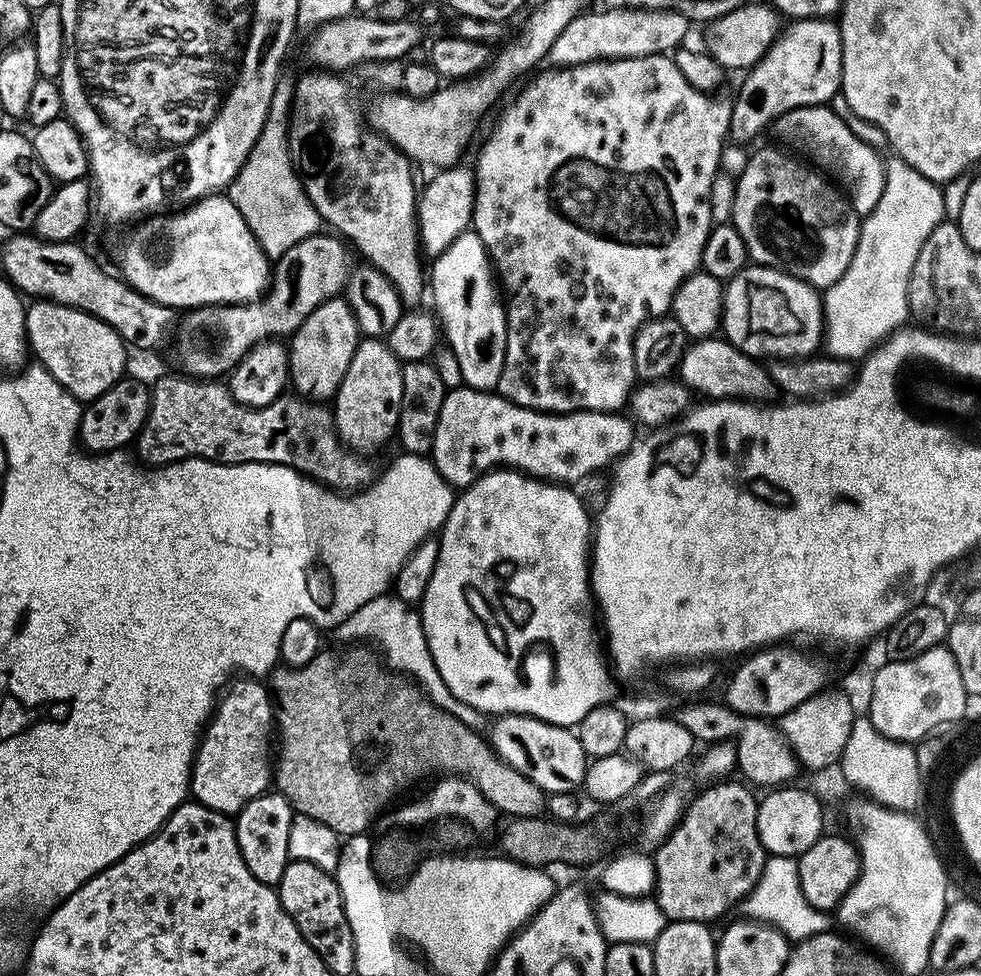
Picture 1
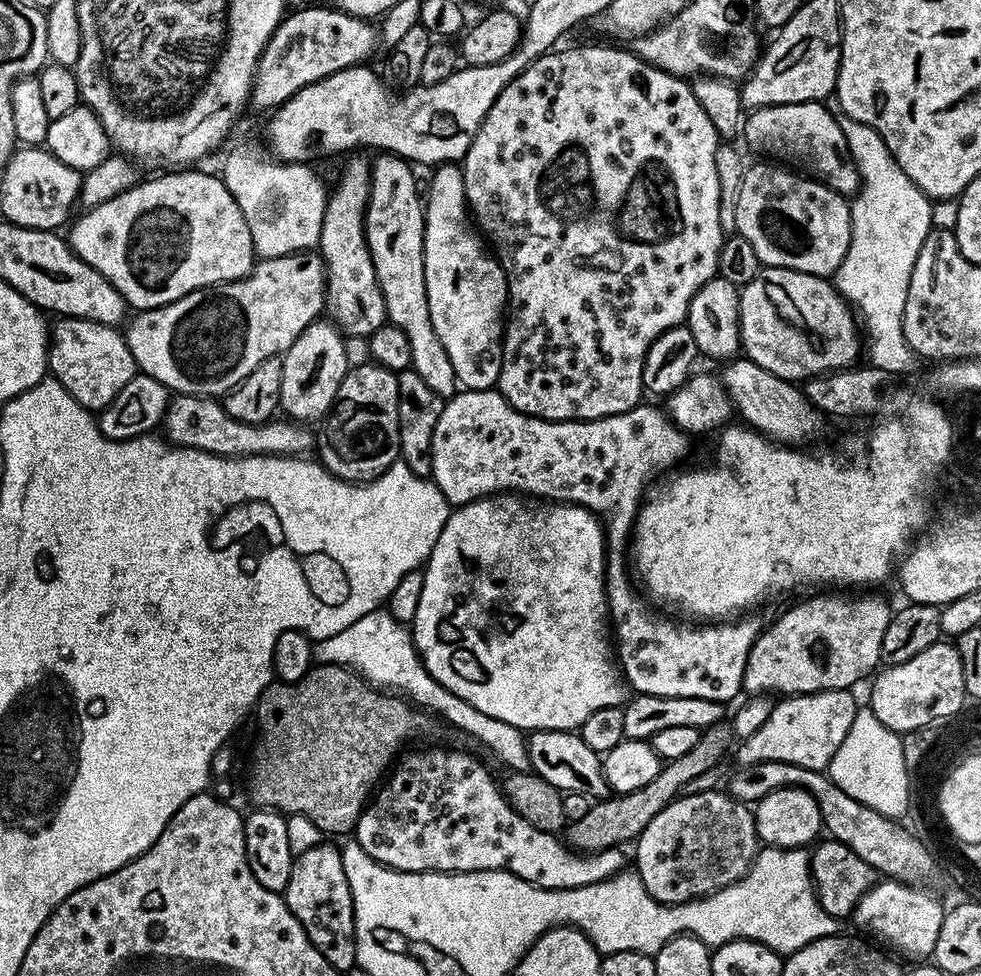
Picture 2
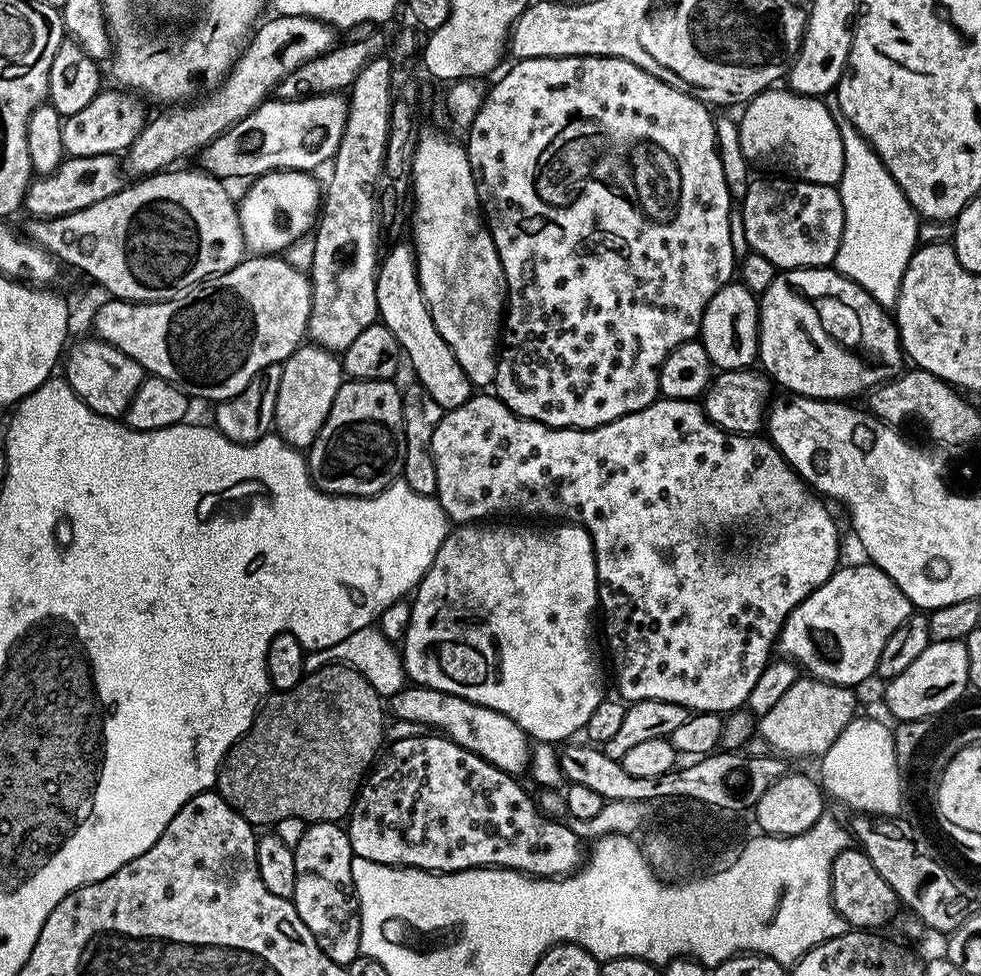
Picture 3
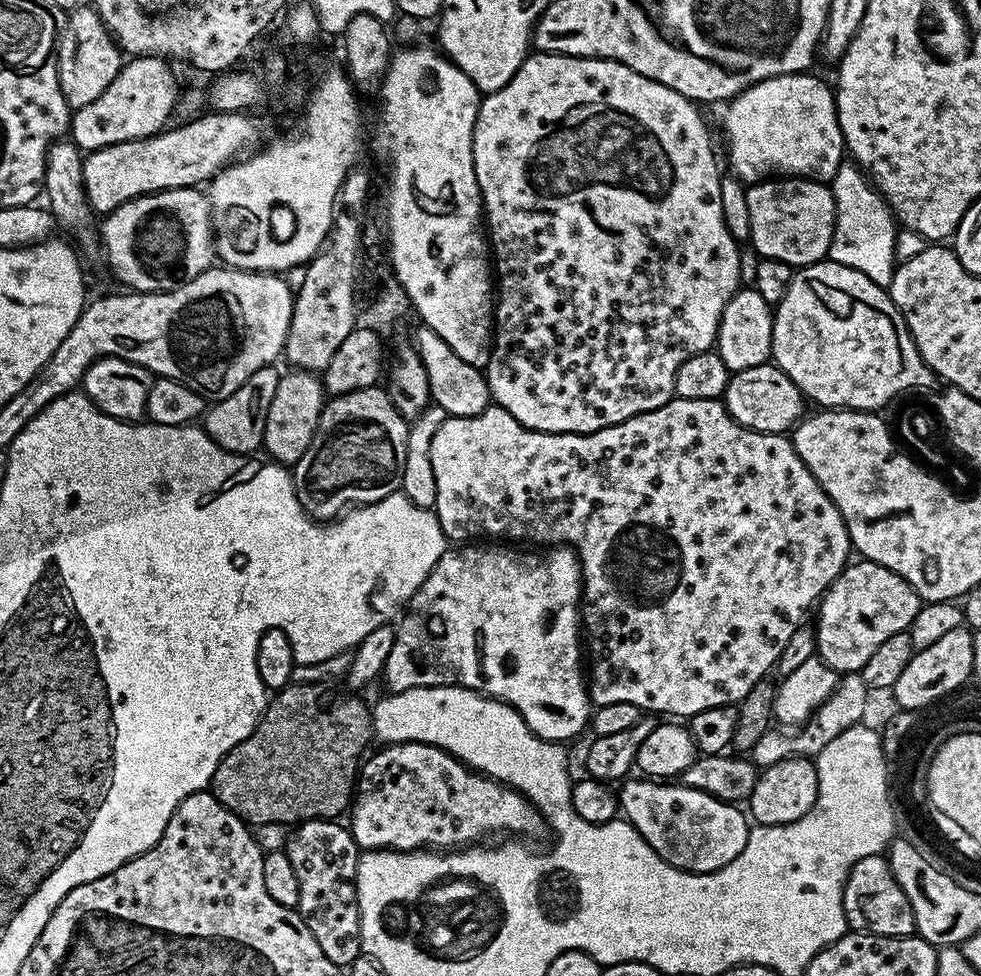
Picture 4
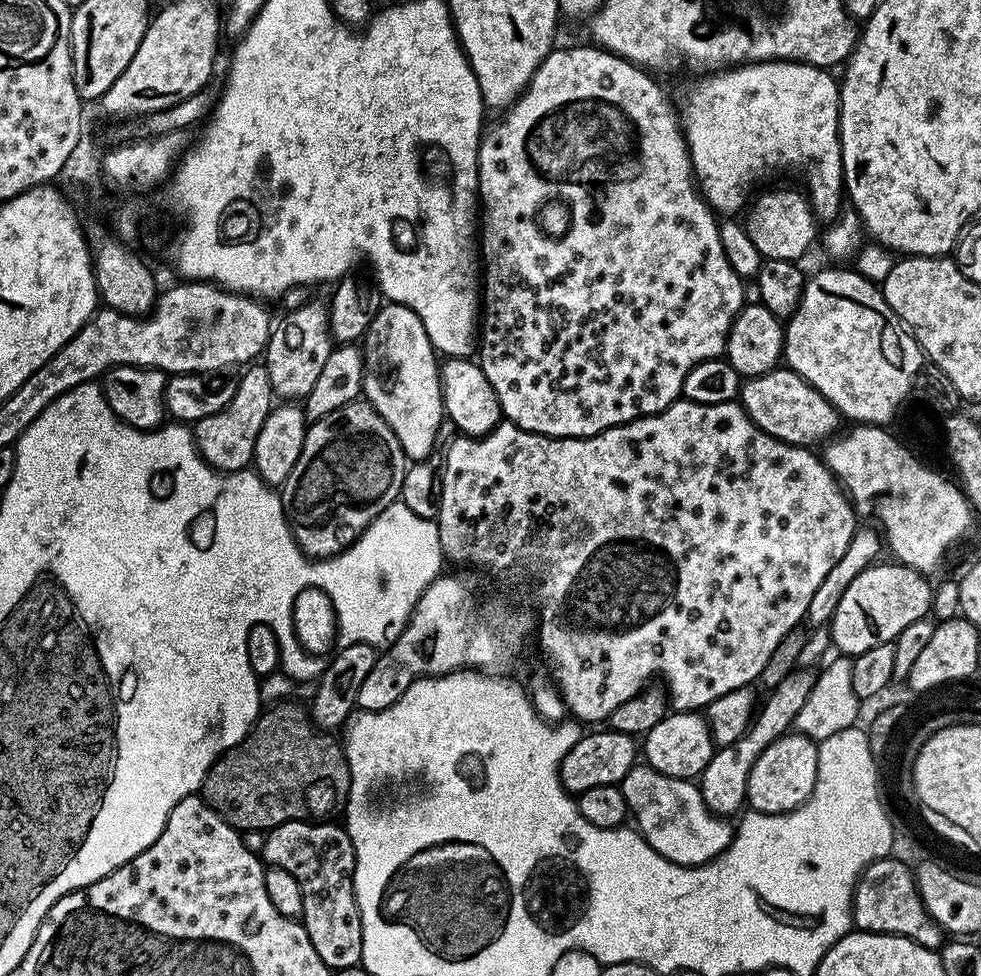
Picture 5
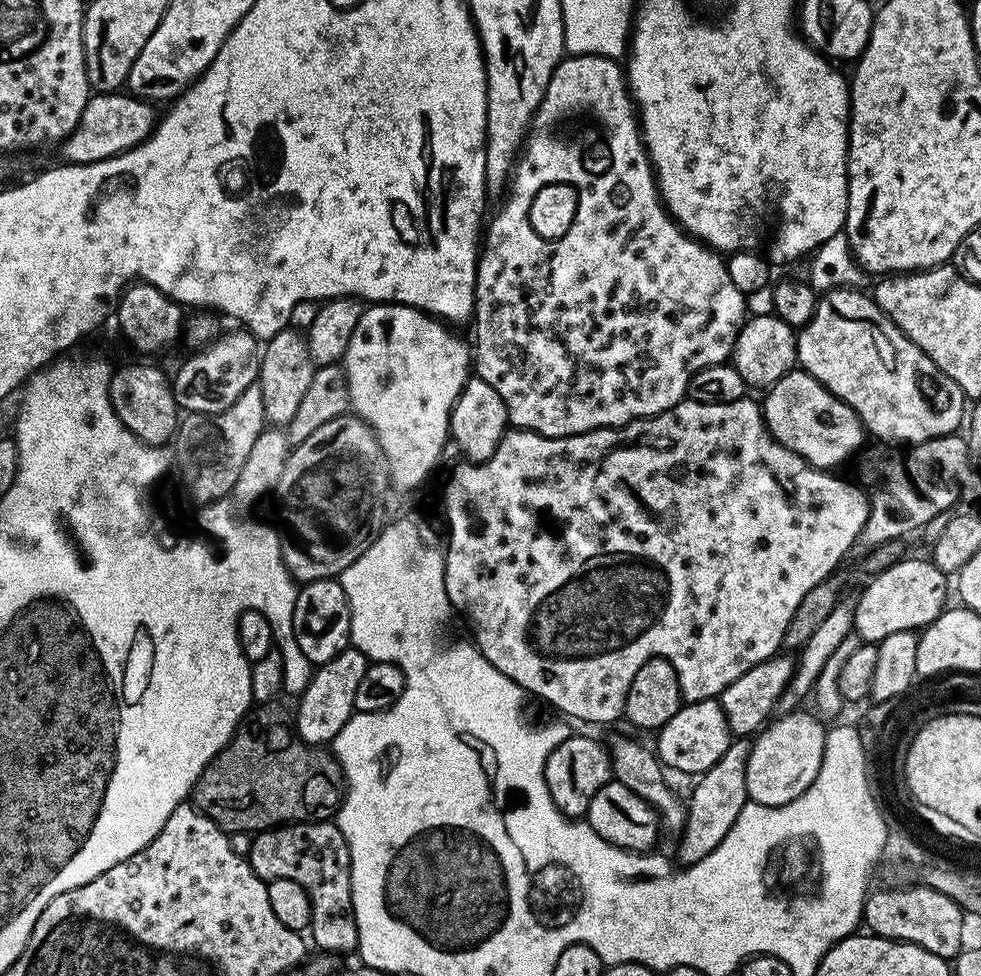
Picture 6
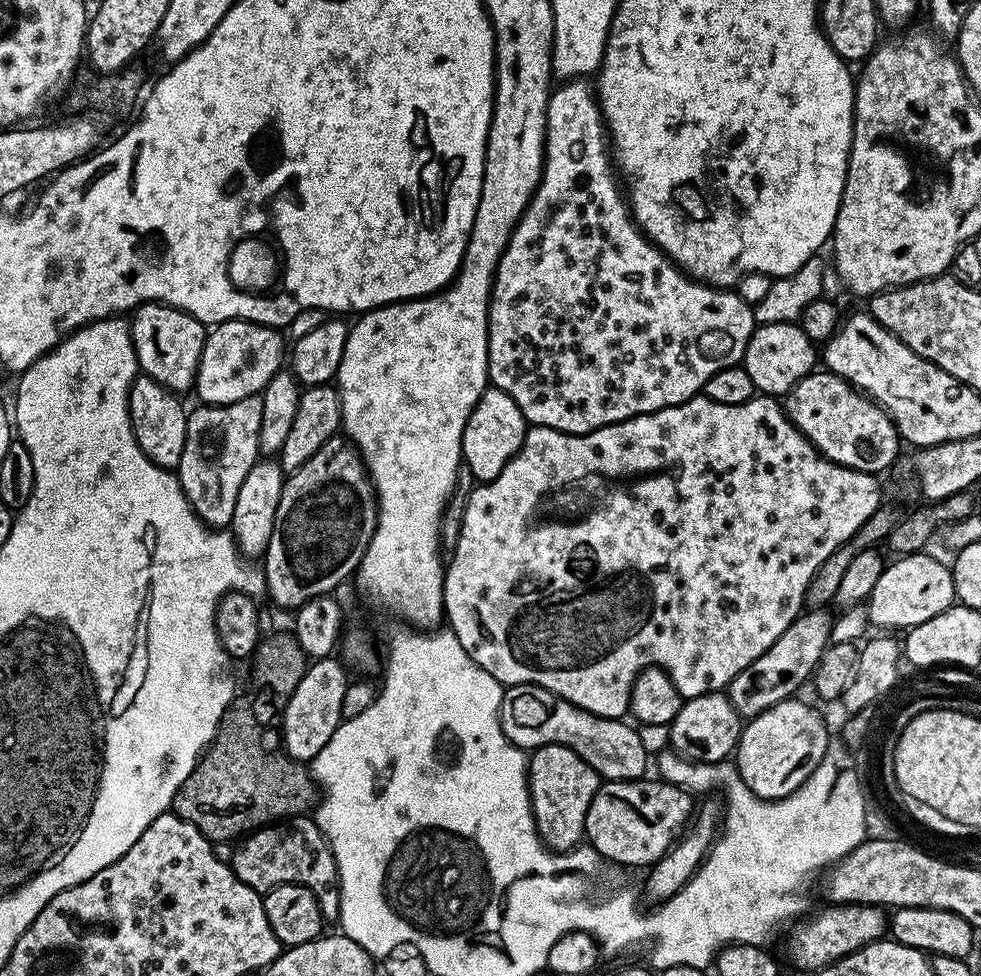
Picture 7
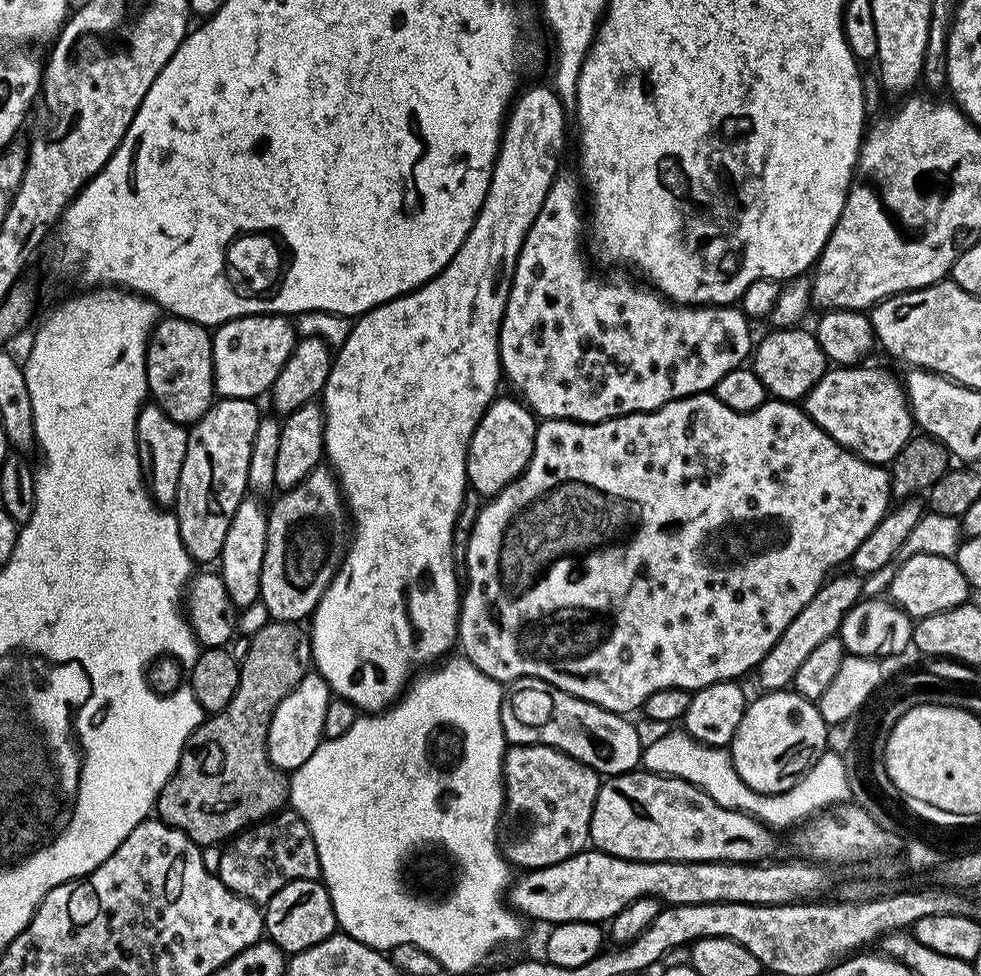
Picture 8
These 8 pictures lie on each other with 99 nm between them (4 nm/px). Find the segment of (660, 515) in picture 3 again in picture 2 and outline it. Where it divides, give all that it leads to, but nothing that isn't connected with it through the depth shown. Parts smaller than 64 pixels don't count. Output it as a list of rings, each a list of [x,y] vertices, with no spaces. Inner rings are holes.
[[[460,390],[460,391],[457,391],[456,395],[451,397],[451,399],[447,401],[447,403],[445,403],[444,409],[442,410],[442,414],[440,415],[440,417],[438,418],[438,422],[434,426],[434,438],[432,439],[431,479],[436,481],[438,490],[442,490],[442,494],[448,500],[449,505],[452,505],[452,506],[459,506],[461,504],[469,504],[470,502],[474,502],[475,500],[482,500],[484,499],[485,496],[494,496],[497,494],[520,493],[526,496],[530,496],[533,498],[539,498],[541,500],[546,500],[549,502],[559,502],[561,504],[579,504],[581,508],[587,508],[588,511],[591,512],[593,516],[599,518],[603,524],[604,539],[606,541],[606,608],[607,608],[607,611],[610,613],[611,627],[612,627],[612,624],[614,627],[616,627],[616,644],[614,640],[614,648],[615,648],[615,651],[618,653],[618,663],[624,673],[624,678],[629,689],[631,689],[633,693],[636,693],[642,696],[661,696],[662,698],[706,698],[707,700],[718,700],[721,702],[729,702],[728,700],[734,699],[736,695],[738,694],[741,695],[742,689],[744,687],[744,675],[746,674],[746,660],[748,658],[748,655],[750,654],[750,650],[754,646],[754,642],[760,636],[760,633],[762,631],[762,624],[759,624],[759,622],[756,620],[748,620],[752,618],[736,618],[736,619],[733,619],[731,622],[704,622],[704,623],[701,623],[699,626],[693,626],[691,623],[688,623],[689,625],[679,624],[679,622],[676,620],[667,620],[666,617],[659,616],[659,614],[656,612],[651,612],[651,610],[648,609],[646,605],[644,605],[645,597],[643,595],[641,595],[642,597],[640,597],[639,594],[636,593],[634,589],[632,589],[632,584],[630,581],[628,581],[628,572],[626,569],[624,569],[624,556],[626,560],[626,553],[629,551],[629,548],[630,548],[630,537],[634,531],[634,525],[636,523],[636,514],[637,512],[639,512],[640,505],[642,501],[645,499],[646,493],[649,491],[650,485],[653,483],[652,472],[661,471],[660,473],[663,473],[665,470],[675,469],[677,465],[679,465],[676,463],[678,463],[679,460],[683,458],[684,451],[686,451],[688,448],[687,439],[689,440],[689,437],[685,435],[685,433],[681,431],[681,429],[677,428],[675,422],[672,420],[672,417],[668,415],[667,411],[660,409],[660,412],[659,412],[658,409],[651,408],[651,406],[648,405],[647,402],[641,402],[637,404],[636,407],[631,408],[630,411],[628,412],[623,412],[622,414],[614,414],[613,416],[607,416],[606,418],[602,418],[601,420],[557,420],[553,422],[550,420],[539,420],[537,416],[528,416],[526,413],[520,412],[514,406],[510,406],[508,404],[508,399],[506,399],[505,396],[500,395],[499,391],[485,390],[483,392],[473,392],[471,390]]]

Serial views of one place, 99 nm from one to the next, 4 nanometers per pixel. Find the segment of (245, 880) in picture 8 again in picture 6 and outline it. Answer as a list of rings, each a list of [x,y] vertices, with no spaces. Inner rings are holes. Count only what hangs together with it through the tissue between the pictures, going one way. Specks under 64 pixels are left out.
[[[293,822],[267,828],[264,832],[252,836],[252,845],[246,857],[254,874],[262,881],[290,878],[290,882],[298,882],[312,903],[313,917],[324,916],[324,948],[328,954],[332,952],[352,952],[358,948],[358,930],[354,918],[354,906],[351,898],[351,860],[347,849],[346,838],[335,822]]]

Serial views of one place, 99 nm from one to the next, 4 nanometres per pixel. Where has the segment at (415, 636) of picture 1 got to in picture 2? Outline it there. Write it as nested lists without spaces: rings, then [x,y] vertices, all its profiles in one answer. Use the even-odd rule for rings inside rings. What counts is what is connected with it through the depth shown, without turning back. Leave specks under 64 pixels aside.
[[[386,610],[366,614],[362,620],[346,626],[346,630],[338,630],[338,634],[330,638],[317,639],[312,645],[312,659],[316,664],[341,665],[363,676],[377,690],[391,690],[429,713],[442,715],[452,725],[478,738],[480,743],[507,765],[507,769],[515,772],[527,772],[531,769],[525,733],[509,723],[498,722],[497,719],[482,714],[470,706],[470,702],[442,687],[420,661],[409,625],[395,620]]]

